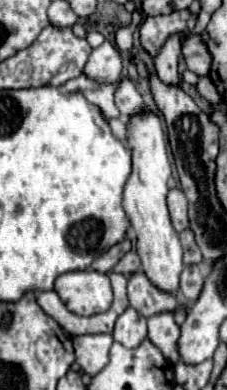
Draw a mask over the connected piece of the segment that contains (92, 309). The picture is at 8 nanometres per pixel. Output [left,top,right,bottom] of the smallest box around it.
[55,271,113,315]

